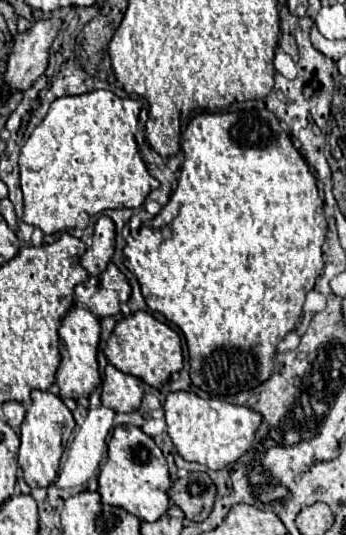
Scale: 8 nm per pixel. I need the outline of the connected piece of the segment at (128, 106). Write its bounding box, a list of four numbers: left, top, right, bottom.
[21,91,159,233]

